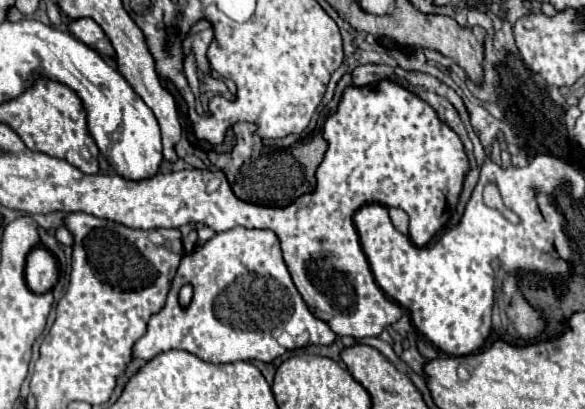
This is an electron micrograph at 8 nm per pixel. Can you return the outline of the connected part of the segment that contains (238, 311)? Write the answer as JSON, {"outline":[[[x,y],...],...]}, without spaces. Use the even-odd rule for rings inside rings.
{"outline":[[[233,228],[183,256],[167,304],[159,314],[151,316],[147,334],[135,344],[133,356],[151,360],[161,352],[179,348],[213,364],[237,360],[273,362],[277,356],[285,354],[277,338],[287,326],[307,330],[311,334],[311,344],[333,344],[337,338],[327,322],[311,314],[297,292],[283,260],[277,234],[271,230]],[[187,282],[193,284],[195,294],[189,308],[181,310],[177,294]]]}

